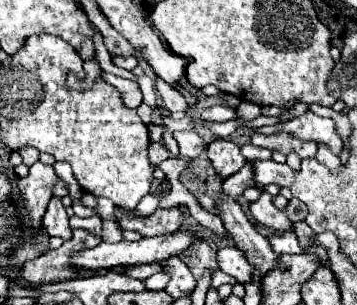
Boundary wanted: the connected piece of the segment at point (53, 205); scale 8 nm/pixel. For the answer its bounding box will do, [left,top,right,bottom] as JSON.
[43,197,71,239]

